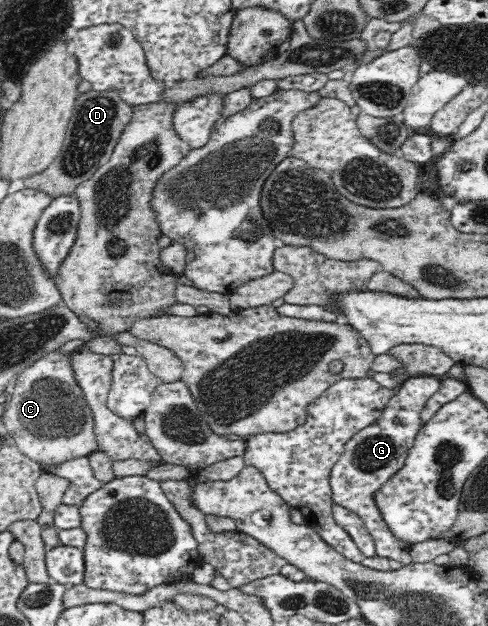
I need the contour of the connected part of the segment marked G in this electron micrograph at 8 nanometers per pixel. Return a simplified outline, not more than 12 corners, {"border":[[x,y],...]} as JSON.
{"border":[[440,378],[404,380],[330,474],[377,556],[413,563],[374,495],[403,468]]}

